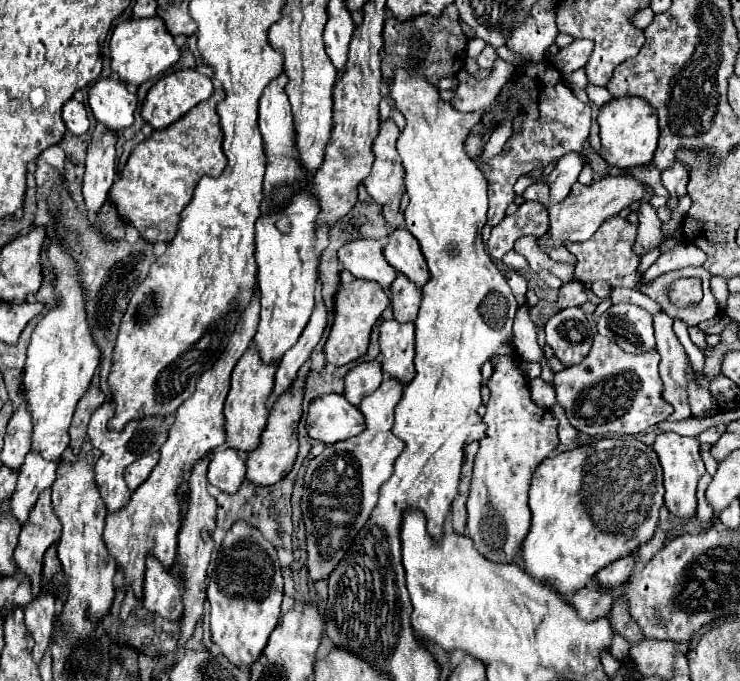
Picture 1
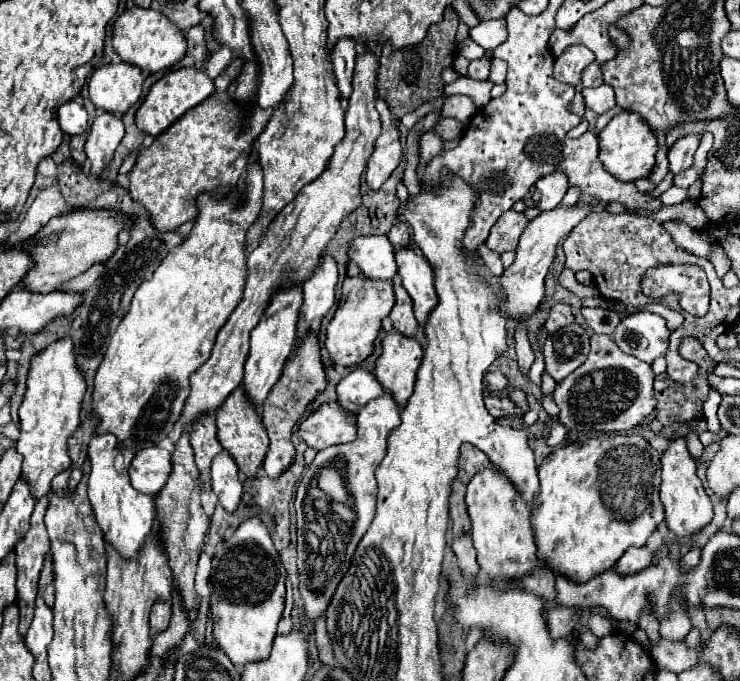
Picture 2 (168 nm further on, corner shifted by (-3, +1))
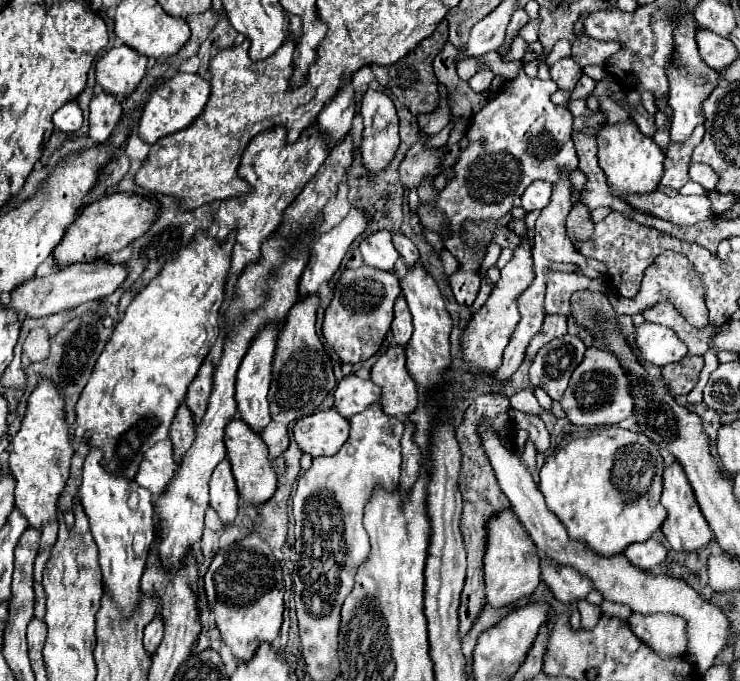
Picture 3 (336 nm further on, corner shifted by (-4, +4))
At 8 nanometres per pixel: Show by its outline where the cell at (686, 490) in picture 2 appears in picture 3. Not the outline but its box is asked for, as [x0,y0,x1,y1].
[661,461,713,551]

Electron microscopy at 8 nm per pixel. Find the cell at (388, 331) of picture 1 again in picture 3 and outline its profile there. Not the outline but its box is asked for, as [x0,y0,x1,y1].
[371,345,419,417]

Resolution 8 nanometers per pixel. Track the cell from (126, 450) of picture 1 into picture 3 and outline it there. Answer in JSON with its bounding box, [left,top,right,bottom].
[79,447,155,615]

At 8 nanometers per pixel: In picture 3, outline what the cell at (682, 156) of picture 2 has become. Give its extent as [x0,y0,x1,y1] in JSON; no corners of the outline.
[669,19,719,143]

